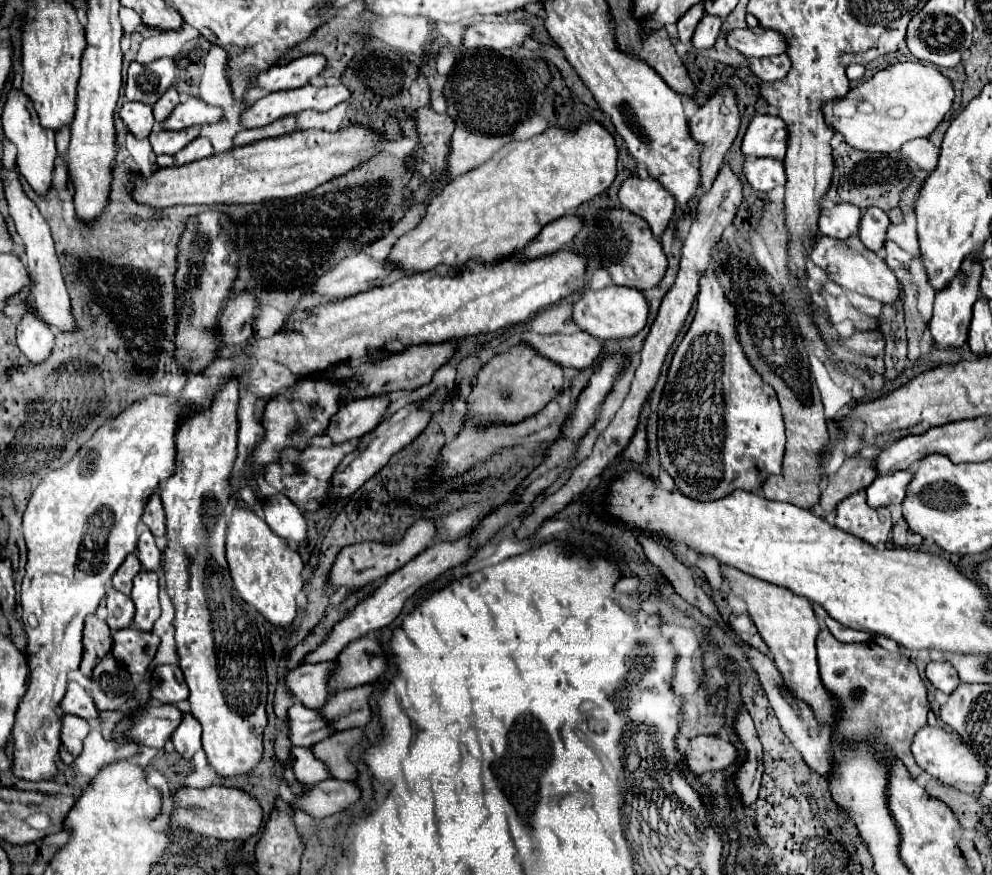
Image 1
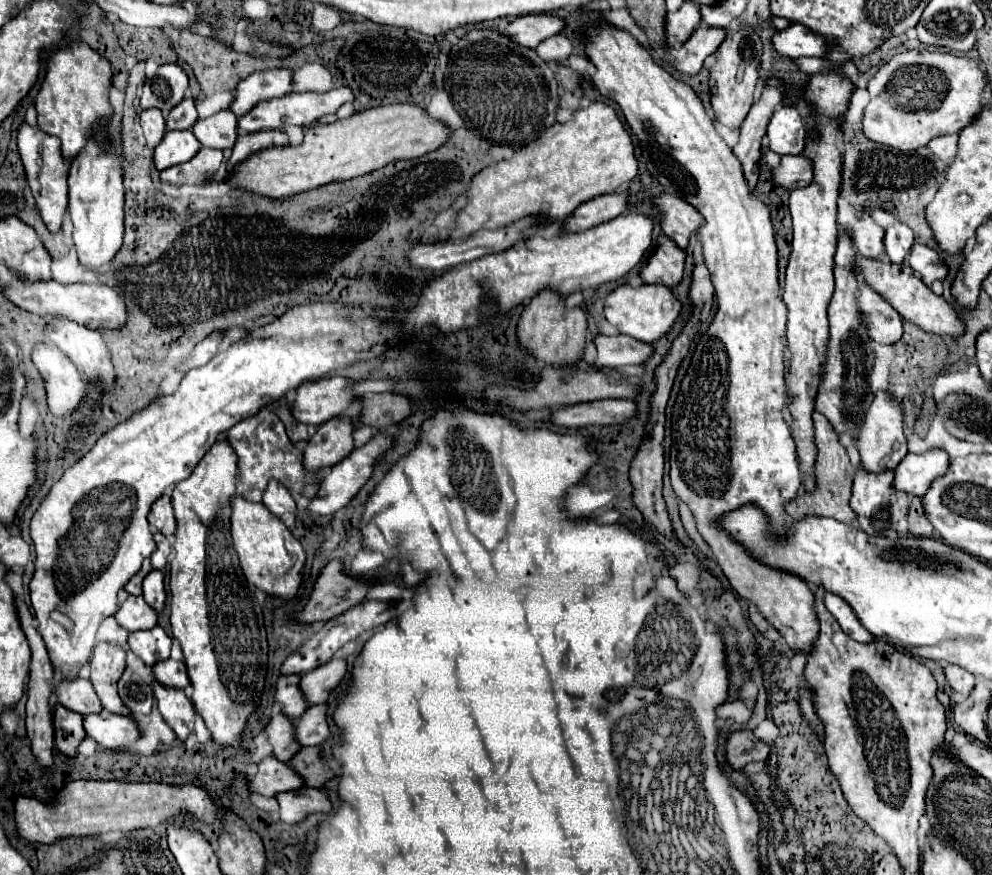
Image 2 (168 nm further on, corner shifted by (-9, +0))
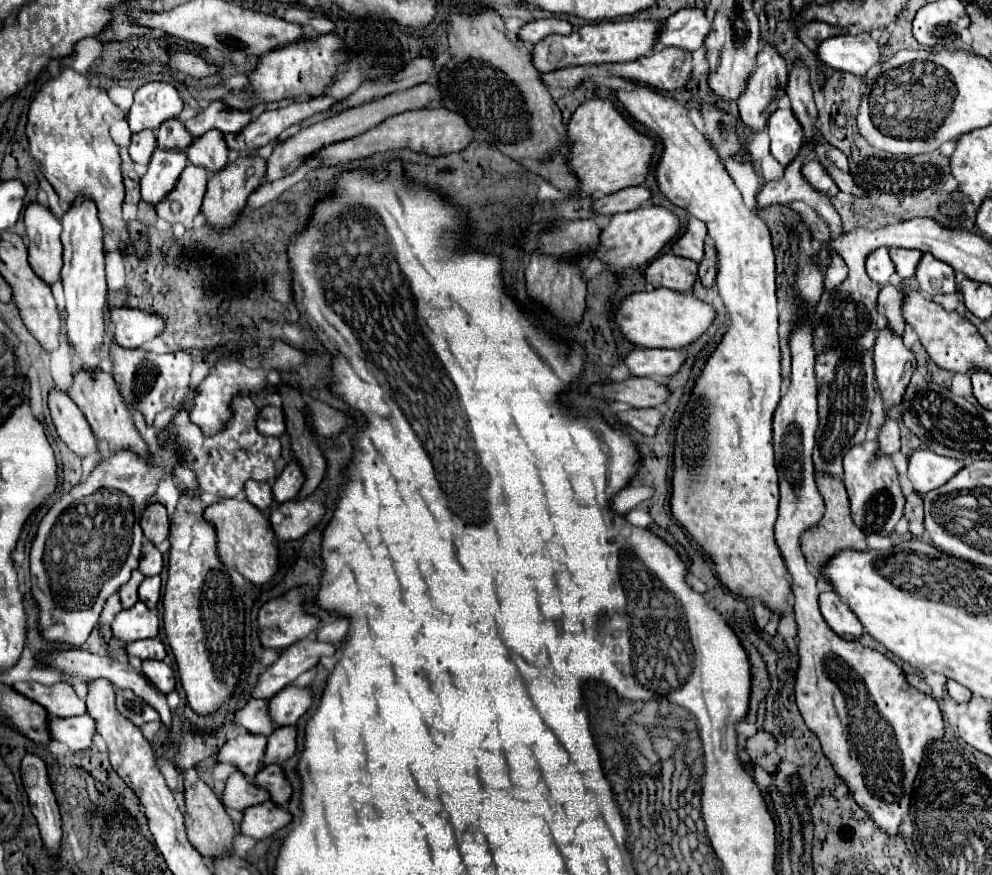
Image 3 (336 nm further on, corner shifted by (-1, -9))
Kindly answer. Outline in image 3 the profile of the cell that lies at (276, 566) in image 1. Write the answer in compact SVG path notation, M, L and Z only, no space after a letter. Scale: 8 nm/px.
M222 500L216 504L210 504L204 510L204 518L214 524L216 536L218 536L218 556L220 560L240 572L246 580L250 580L256 586L264 586L274 578L278 572L278 546L274 530L268 522L268 518L250 502L246 500Z

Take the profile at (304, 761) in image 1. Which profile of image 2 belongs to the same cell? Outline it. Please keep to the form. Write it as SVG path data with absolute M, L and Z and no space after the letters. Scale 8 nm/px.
M264 757L258 763L258 773L254 777L248 777L246 785L250 793L274 797L280 791L302 787L302 781L298 781L298 777L294 777L294 773L286 769L286 763L274 761L274 757Z

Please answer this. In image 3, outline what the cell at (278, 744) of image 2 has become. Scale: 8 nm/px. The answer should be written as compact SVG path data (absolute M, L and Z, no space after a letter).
M244 730L222 746L222 750L218 752L218 762L234 762L244 772L244 776L252 780L262 766L262 758L266 754L264 750L266 750L266 736L246 734Z

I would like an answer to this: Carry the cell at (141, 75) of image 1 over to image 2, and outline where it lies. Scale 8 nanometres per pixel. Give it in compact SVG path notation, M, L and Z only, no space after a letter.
M168 63L160 65L156 71L156 77L146 81L140 95L140 107L142 109L160 109L170 111L176 107L188 89L188 75L180 65Z

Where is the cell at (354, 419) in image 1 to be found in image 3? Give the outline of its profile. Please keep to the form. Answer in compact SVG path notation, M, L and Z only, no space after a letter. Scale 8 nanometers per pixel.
M298 460L288 462L288 466L282 470L282 474L276 478L276 482L272 486L274 500L278 504L282 504L286 500L296 498L296 494L302 488L302 484L304 484L304 470L302 470L302 466L298 464Z

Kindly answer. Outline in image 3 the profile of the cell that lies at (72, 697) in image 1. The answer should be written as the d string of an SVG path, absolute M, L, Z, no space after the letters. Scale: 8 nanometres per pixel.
M16 682L14 690L44 706L50 716L70 718L70 716L86 714L84 700L66 682L60 682L54 686L44 686L38 682Z

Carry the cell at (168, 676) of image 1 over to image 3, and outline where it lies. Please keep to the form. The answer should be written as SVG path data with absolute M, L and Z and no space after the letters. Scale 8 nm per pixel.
M144 660L142 662L142 672L144 676L156 684L156 688L160 692L172 692L176 688L176 680L174 680L174 672L170 666L166 666L164 662L158 660Z

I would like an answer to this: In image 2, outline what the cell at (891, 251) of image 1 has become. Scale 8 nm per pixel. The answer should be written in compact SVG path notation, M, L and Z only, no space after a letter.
M922 243L914 245L914 249L908 257L908 263L914 271L920 273L920 277L922 277L922 281L926 281L926 285L932 285L934 281L944 281L948 275L948 267L944 265L938 251L934 251Z

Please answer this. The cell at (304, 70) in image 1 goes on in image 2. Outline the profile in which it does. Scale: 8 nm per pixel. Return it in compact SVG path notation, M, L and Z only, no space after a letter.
M268 69L258 71L240 81L234 89L234 101L230 103L230 111L236 117L252 111L260 101L268 101L274 97L282 97L292 89L292 71L290 69Z

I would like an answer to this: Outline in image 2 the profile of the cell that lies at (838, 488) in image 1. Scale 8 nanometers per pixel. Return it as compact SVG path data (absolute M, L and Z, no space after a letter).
M888 391L876 393L876 397L874 397L874 401L872 401L868 413L866 413L866 421L860 429L856 445L858 445L858 451L860 451L860 463L870 473L896 469L898 461L902 461L902 457L906 457L908 447L906 447L906 437L904 437L902 405L896 403L892 393L888 393Z

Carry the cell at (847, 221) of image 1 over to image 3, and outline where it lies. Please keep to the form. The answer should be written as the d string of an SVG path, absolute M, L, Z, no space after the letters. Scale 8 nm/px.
M878 248L878 250L870 252L866 258L866 270L874 282L878 282L880 286L886 284L890 280L890 276L896 272L896 268L888 256L888 248Z

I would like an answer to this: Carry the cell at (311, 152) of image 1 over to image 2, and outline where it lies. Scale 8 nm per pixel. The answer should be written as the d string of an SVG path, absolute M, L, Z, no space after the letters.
M398 103L398 105L386 105L386 107L376 107L362 111L350 119L336 121L332 125L318 125L316 129L306 129L304 131L304 141L298 147L282 147L282 149L264 149L262 153L256 153L250 157L250 161L244 161L238 167L238 173L234 177L226 177L232 185L242 187L246 191L262 193L268 197L288 197L296 195L300 191L316 189L320 185L326 185L330 181L342 181L342 179L352 179L358 175L366 175L382 165L388 165L398 159L414 159L424 153L436 151L442 147L448 139L452 137L452 129L438 119L432 119L424 109L408 105L408 103Z

